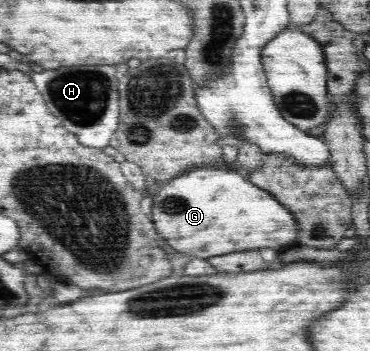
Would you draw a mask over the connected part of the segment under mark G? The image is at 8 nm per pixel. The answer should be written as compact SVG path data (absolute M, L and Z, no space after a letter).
M201 167L180 174L177 178L165 182L153 189L152 222L157 234L178 252L188 257L208 259L216 255L225 255L229 251L245 251L271 247L289 248L297 244L299 226L291 211L281 206L271 194L257 189L245 177L241 177L231 167Z

